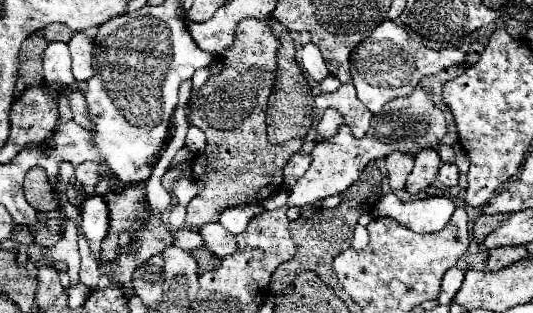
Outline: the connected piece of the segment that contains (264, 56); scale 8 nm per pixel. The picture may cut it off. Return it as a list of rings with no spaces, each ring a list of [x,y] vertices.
[[[245,18],[245,20],[239,22],[239,26],[235,28],[235,42],[233,42],[231,50],[227,50],[227,54],[219,56],[219,62],[223,62],[223,70],[221,70],[219,74],[211,74],[209,80],[199,88],[199,96],[189,104],[189,108],[191,108],[191,110],[189,110],[189,122],[193,122],[193,126],[197,126],[199,130],[203,130],[203,132],[205,132],[205,138],[207,138],[205,150],[201,150],[201,152],[195,156],[195,160],[193,160],[193,178],[195,178],[197,182],[203,182],[205,190],[201,190],[199,196],[195,196],[195,198],[189,202],[189,206],[187,206],[187,224],[189,224],[189,226],[201,226],[201,224],[207,224],[207,222],[215,222],[215,220],[219,220],[219,216],[221,216],[221,212],[223,212],[225,208],[239,206],[239,204],[253,204],[253,202],[261,202],[261,200],[269,198],[275,190],[279,190],[279,186],[281,186],[281,182],[283,182],[283,172],[281,172],[281,170],[283,170],[283,164],[287,162],[287,158],[291,158],[293,152],[297,152],[297,150],[301,148],[305,140],[306,136],[301,136],[301,138],[293,138],[293,140],[289,140],[289,142],[283,142],[283,144],[273,146],[273,144],[271,144],[271,134],[267,134],[267,110],[271,110],[271,104],[269,104],[269,102],[271,102],[271,86],[275,86],[275,82],[277,82],[277,58],[275,58],[277,48],[279,48],[279,42],[277,42],[277,38],[271,34],[269,26],[267,26],[263,20]]]

